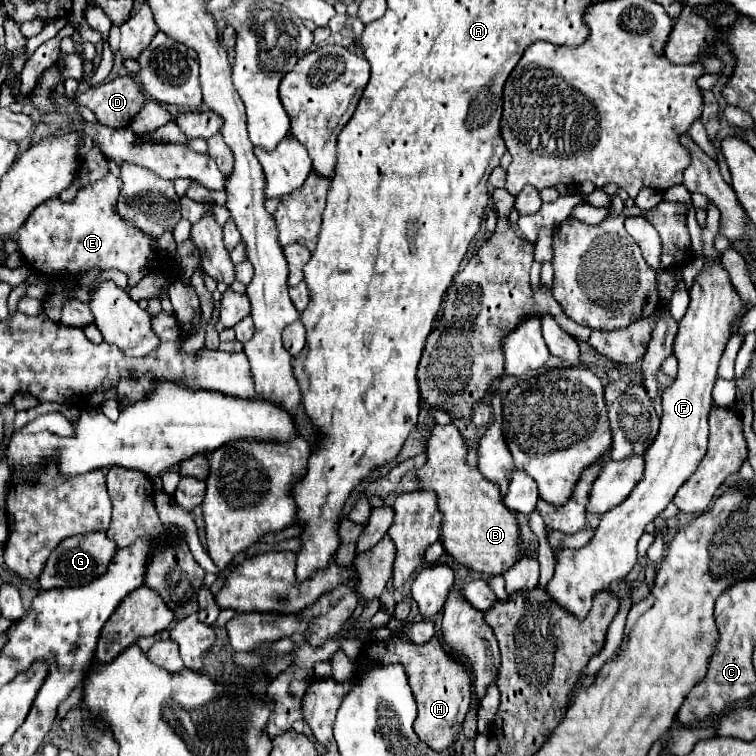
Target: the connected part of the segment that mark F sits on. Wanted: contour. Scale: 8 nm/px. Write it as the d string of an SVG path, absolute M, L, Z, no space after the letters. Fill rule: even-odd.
M675 185L664 191L665 201L680 202L686 205L688 214L686 224L691 237L693 255L704 260L704 268L696 276L690 288L690 304L680 320L678 334L674 340L674 356L678 358L678 376L662 394L662 418L660 430L652 446L646 450L646 472L632 494L606 514L612 518L602 518L596 536L580 550L558 550L555 571L548 582L550 596L572 612L578 618L584 618L590 612L592 598L600 590L608 590L612 582L624 578L636 564L636 544L646 528L662 510L672 502L678 488L696 472L700 460L706 454L708 444L708 412L712 408L712 388L718 378L718 364L726 348L728 338L732 336L732 326L748 312L748 306L742 302L736 292L728 270L722 266L720 256L704 258L701 241L702 228L696 220L696 209L691 201L691 194L684 185Z

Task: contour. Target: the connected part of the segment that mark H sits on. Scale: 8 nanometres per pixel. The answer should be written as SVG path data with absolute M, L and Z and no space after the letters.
M432 638L422 646L402 640L370 642L362 646L362 658L382 664L400 662L404 666L408 674L408 682L412 686L412 694L418 704L418 718L416 718L418 738L436 752L450 748L471 707L472 680L468 670L442 648L440 640Z

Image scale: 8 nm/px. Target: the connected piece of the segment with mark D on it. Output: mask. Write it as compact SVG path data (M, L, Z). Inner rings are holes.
M118 76L82 92L76 102L88 106L100 124L110 128L128 128L132 118L142 110L146 98L132 76Z

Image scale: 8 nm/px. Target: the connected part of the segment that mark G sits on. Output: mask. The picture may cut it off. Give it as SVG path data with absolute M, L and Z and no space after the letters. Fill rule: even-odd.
M92 532L86 536L72 536L66 538L64 542L60 542L60 546L56 546L56 550L50 554L46 566L44 566L44 574L40 574L38 582L42 586L42 590L50 590L50 588L66 588L66 586L84 586L94 582L96 578L104 576L108 570L110 560L116 554L116 544L112 540L106 538L104 532Z

